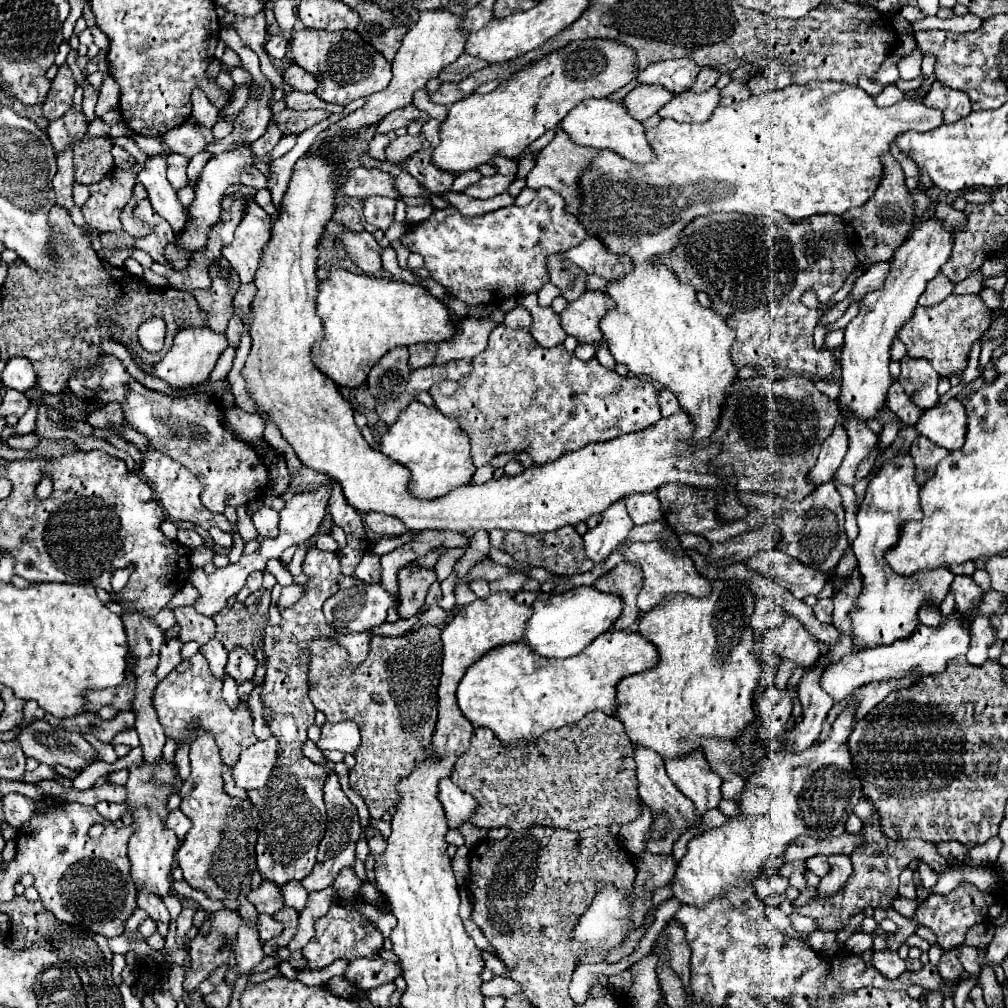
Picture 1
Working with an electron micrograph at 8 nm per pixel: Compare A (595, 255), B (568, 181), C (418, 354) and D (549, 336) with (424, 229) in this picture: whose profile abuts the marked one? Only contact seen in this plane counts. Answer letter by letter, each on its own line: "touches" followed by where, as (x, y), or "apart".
A: touches (575, 245)
B: touches (563, 199)
C: apart
D: touches (527, 292)

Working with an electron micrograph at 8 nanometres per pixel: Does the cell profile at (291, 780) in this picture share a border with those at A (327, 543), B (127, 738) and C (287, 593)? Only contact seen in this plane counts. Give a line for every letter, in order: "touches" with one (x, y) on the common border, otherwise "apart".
A: touches (323, 550)
B: apart
C: touches (295, 601)

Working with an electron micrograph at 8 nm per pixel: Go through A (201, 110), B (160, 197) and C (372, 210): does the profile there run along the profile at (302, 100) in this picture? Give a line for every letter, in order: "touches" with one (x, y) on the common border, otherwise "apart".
A: apart
B: apart
C: apart

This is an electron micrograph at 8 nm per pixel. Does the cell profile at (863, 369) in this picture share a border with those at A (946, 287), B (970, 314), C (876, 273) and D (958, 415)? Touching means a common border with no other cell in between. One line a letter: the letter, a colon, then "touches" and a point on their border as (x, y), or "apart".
A: touches (925, 287)
B: touches (907, 322)
C: touches (881, 286)
D: apart

